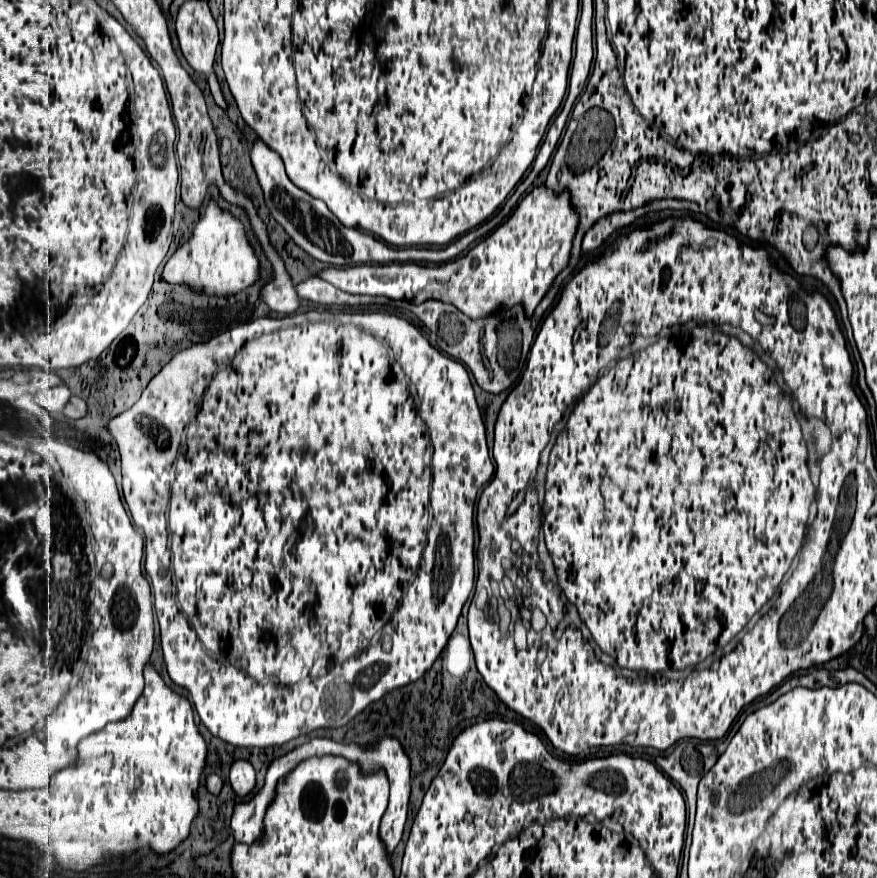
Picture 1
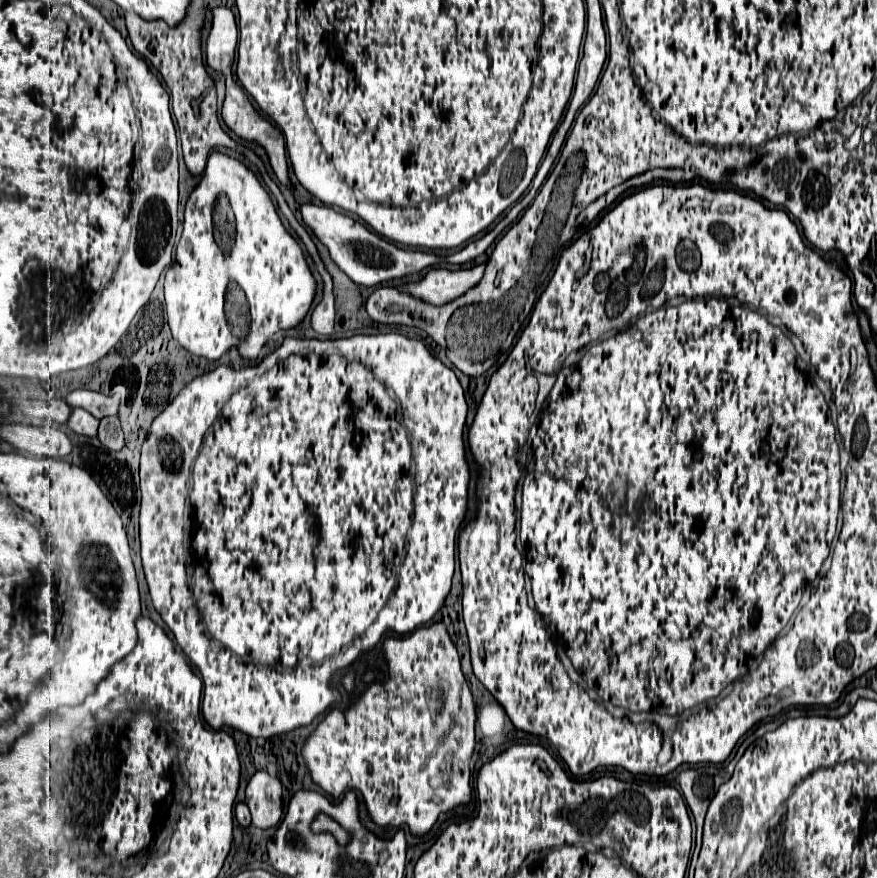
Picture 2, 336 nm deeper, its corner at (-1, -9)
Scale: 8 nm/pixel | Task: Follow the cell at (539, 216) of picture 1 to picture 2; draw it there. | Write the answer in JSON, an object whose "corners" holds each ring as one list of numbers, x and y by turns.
{"corners":[[477,265,473,269,461,269,461,271,447,271,442,268,432,268,429,273,411,285,401,285,399,289,409,289,415,297,421,297,423,301,429,301,431,305,443,305,445,301,451,301,453,297,459,297,477,281,481,279,485,265]]}

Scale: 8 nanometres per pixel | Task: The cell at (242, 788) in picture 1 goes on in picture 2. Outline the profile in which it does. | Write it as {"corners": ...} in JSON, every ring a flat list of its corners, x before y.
{"corners":[[257,771,247,789,245,803,251,809,253,825,259,829,277,827,283,819,283,787,281,781,267,771]]}

